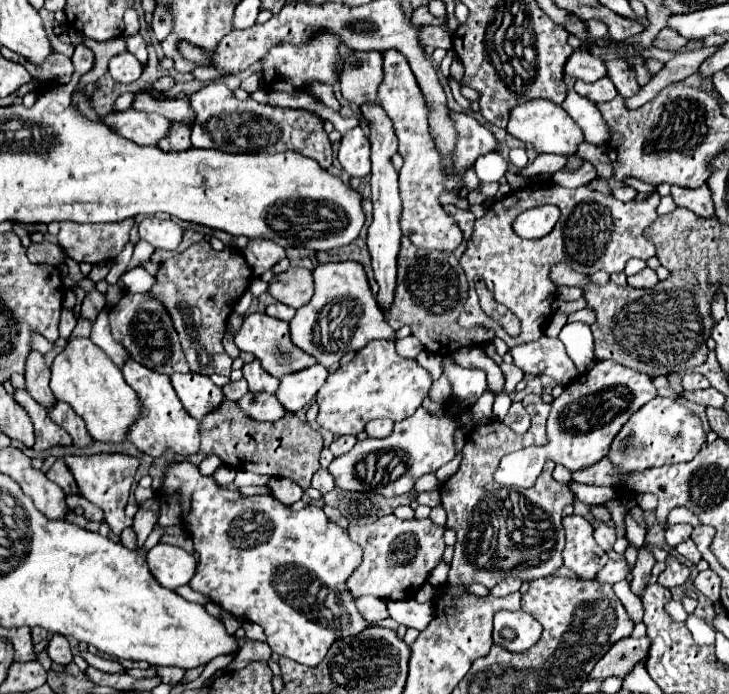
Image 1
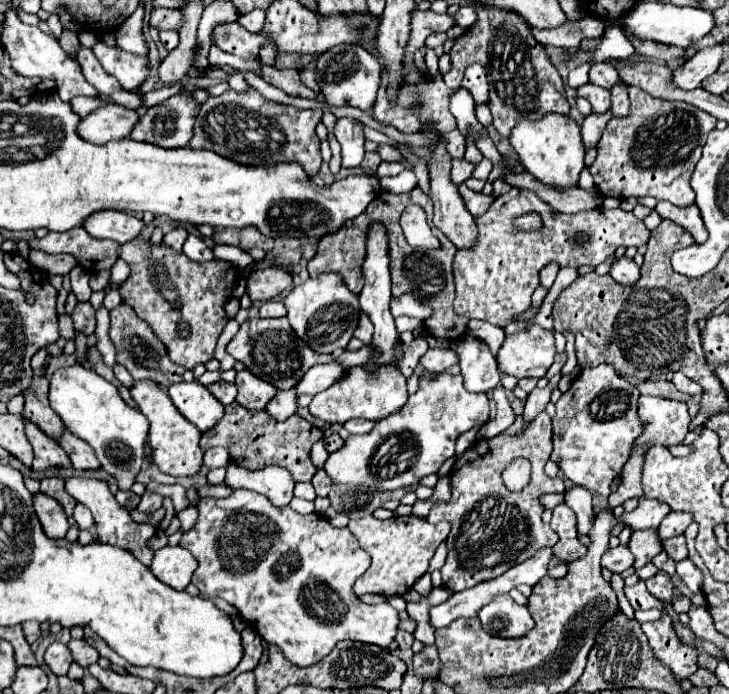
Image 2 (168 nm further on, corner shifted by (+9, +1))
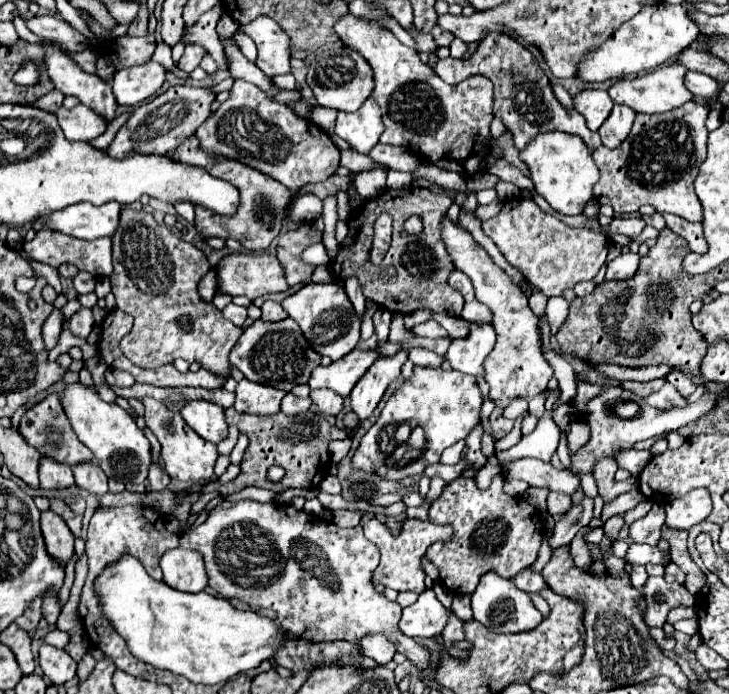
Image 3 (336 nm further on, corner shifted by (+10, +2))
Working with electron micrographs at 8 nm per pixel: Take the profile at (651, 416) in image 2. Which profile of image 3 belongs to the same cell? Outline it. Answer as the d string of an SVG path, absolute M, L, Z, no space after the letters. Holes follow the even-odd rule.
M665 384L665 388L661 388L661 390L657 390L657 392L653 392L653 394L649 394L647 398L645 398L645 402L647 404L651 404L651 406L657 406L657 408L683 408L685 404L687 404L687 400L677 392L677 388L673 386L673 384Z

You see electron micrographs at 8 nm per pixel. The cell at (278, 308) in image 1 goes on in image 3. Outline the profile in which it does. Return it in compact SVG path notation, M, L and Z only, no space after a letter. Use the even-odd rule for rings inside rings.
M267 300L261 310L263 310L261 320L265 320L265 322L279 322L279 320L287 318L287 312L281 308L281 304L271 302L271 300Z

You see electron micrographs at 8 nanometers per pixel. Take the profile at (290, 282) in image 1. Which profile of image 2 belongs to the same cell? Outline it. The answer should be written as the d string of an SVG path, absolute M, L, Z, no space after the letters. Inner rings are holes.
M278 267L254 271L248 279L248 285L246 285L246 291L252 301L276 299L288 289L292 289L292 275L284 269L278 269Z

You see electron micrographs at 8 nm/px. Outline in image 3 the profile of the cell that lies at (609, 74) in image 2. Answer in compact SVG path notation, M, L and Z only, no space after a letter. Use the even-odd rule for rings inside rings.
M681 64L675 66L661 66L645 76L633 78L633 80L619 80L609 88L609 96L615 104L629 106L637 114L663 114L673 108L683 106L685 102L691 100L691 92L687 92L683 78L685 78L687 68Z

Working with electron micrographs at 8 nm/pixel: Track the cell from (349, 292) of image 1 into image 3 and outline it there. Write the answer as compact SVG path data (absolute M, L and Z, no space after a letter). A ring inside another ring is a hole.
M307 284L299 292L291 294L281 302L289 318L293 318L311 348L321 354L329 356L333 362L341 360L341 356L347 356L359 342L359 316L353 310L351 300L345 294L345 288L339 284Z

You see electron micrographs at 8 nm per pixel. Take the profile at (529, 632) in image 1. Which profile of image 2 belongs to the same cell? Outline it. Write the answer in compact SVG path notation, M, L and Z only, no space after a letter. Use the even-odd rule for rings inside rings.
M510 595L482 607L478 619L482 621L482 629L494 637L522 637L534 627L528 609L516 605Z

